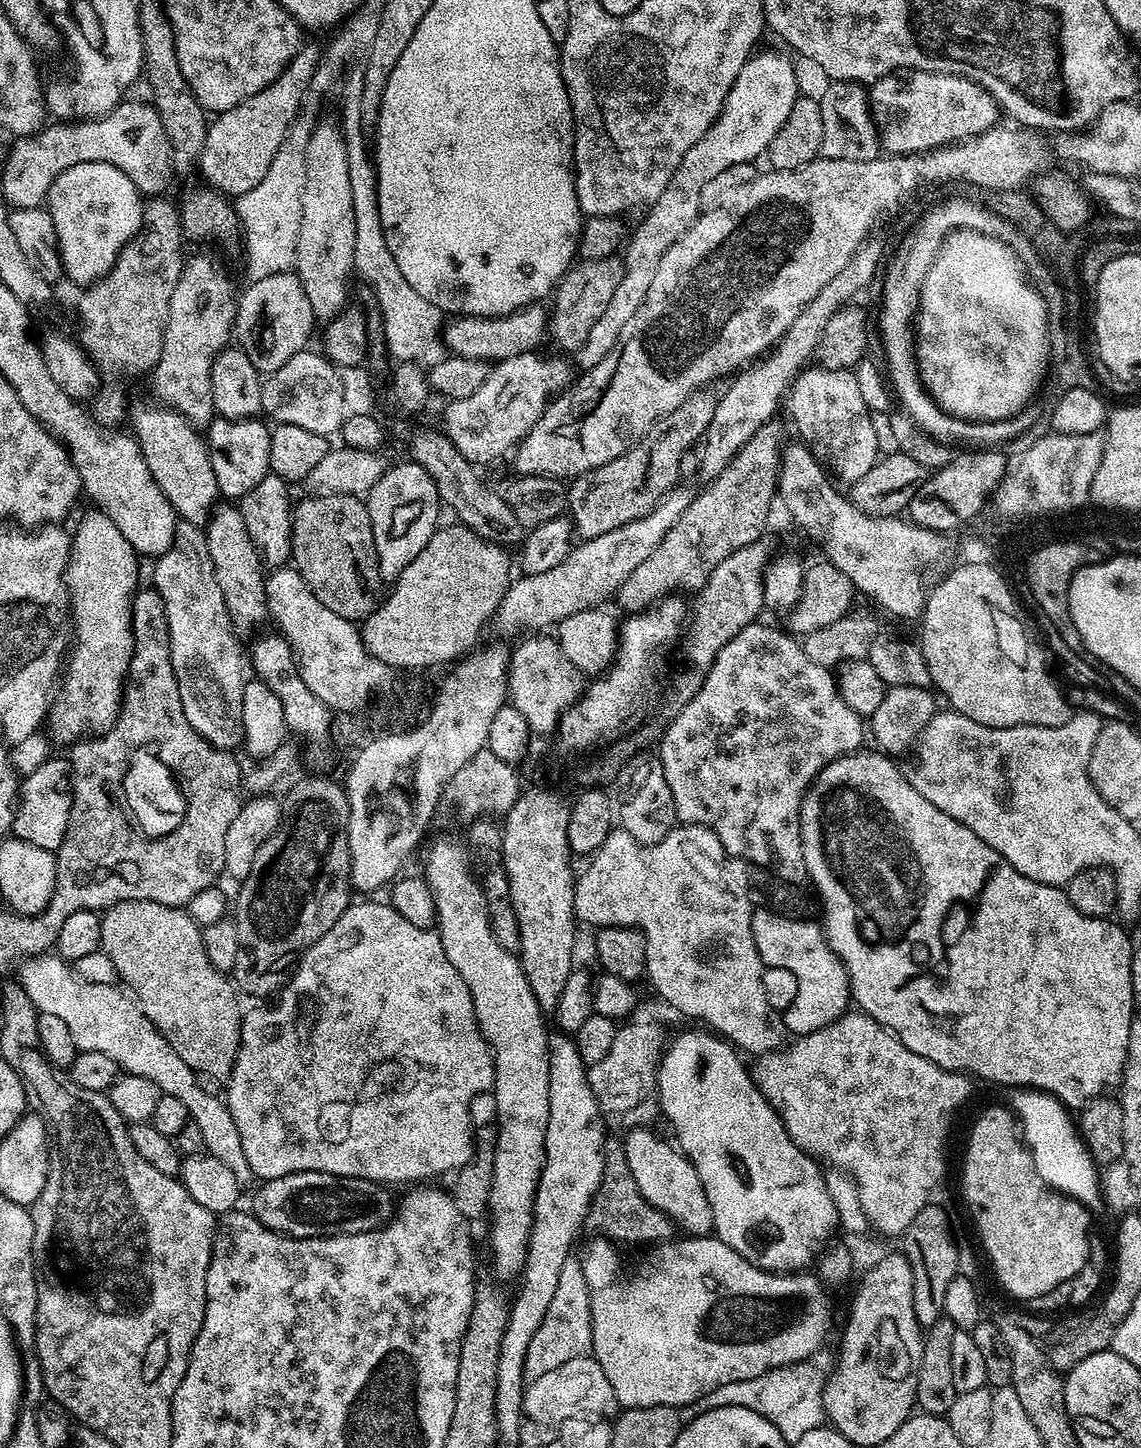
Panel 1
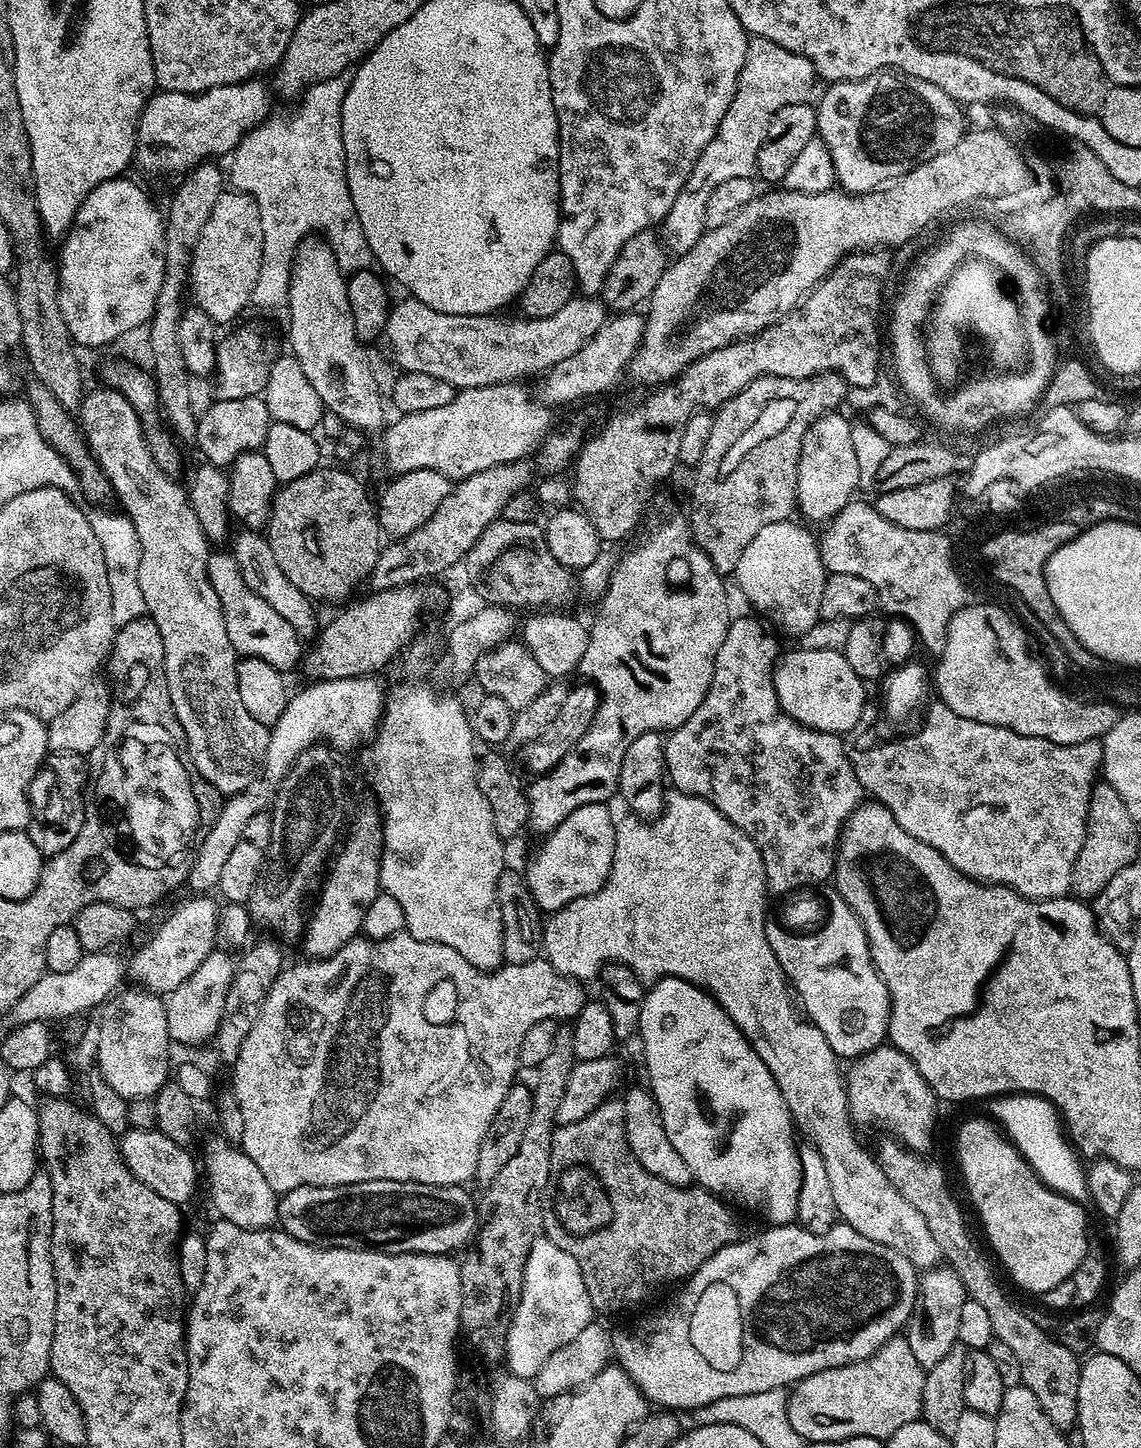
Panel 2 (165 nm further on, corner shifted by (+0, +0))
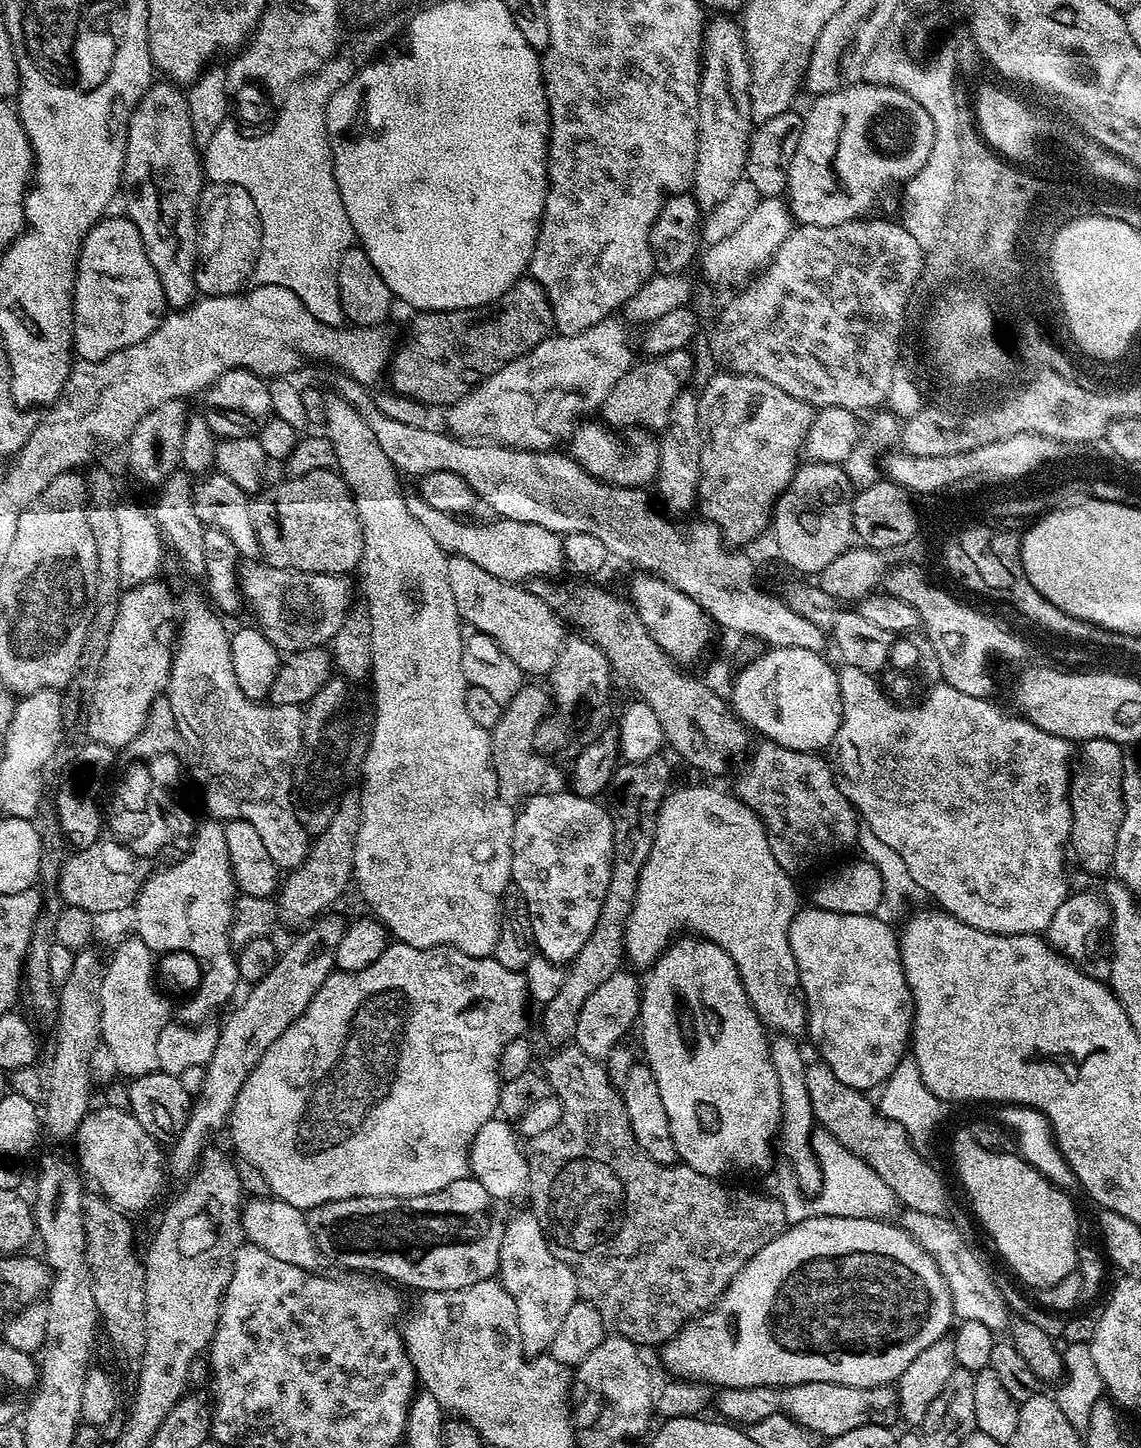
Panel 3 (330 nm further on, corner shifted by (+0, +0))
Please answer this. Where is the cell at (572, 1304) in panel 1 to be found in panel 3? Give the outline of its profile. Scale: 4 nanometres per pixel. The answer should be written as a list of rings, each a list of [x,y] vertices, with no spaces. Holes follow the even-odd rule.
[[[524,1210],[517,1216],[507,1217],[504,1225],[504,1237],[502,1238],[502,1250],[500,1251],[498,1279],[510,1294],[510,1298],[514,1298],[514,1306],[518,1306],[518,1330],[522,1338],[525,1356],[538,1356],[547,1353],[554,1342],[554,1334],[558,1334],[570,1306],[576,1304],[578,1293],[576,1279],[570,1266],[566,1266],[566,1262],[554,1258],[554,1254],[544,1237],[542,1226],[531,1210]]]

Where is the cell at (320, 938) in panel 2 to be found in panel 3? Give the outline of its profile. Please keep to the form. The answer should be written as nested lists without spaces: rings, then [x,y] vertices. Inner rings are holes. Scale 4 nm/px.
[[[324,914],[311,921],[301,931],[305,932],[288,949],[284,948],[279,953],[273,969],[247,989],[248,997],[225,1018],[224,1024],[219,1025],[217,1045],[205,1067],[202,1088],[194,1096],[192,1113],[188,1115],[186,1126],[179,1136],[170,1144],[170,1168],[181,1178],[187,1177],[200,1163],[205,1148],[209,1147],[211,1140],[208,1139],[212,1132],[227,1125],[238,1098],[238,1090],[242,1090],[242,1082],[246,1082],[250,1070],[254,1070],[262,1054],[266,1054],[266,1050],[304,1013],[314,994],[318,994],[322,982],[332,975],[334,953],[338,942],[342,942],[346,927],[346,920],[332,915]]]

